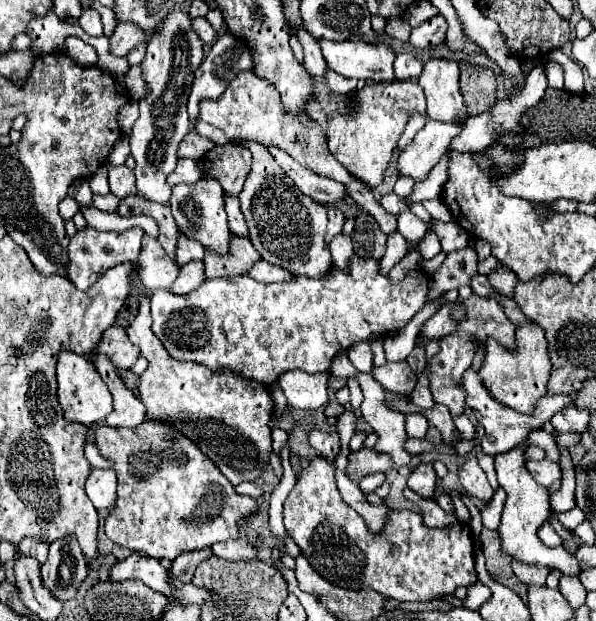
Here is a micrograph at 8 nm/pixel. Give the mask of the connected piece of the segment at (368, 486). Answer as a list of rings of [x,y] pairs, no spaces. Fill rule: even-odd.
[[[376,472],[376,474],[366,476],[358,486],[360,486],[360,490],[362,490],[364,494],[372,494],[382,482],[384,482],[384,474],[382,474],[382,472]]]

